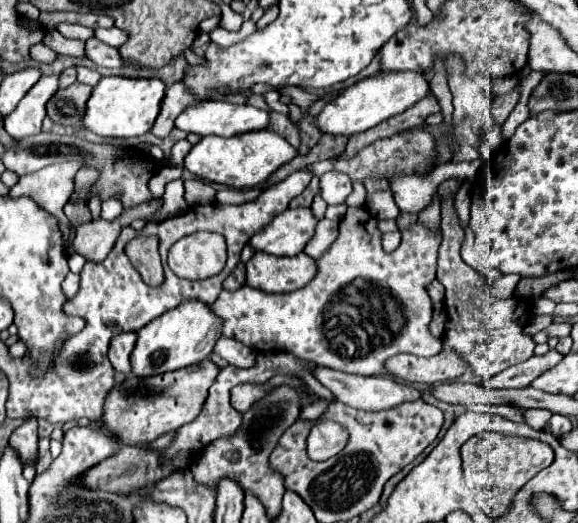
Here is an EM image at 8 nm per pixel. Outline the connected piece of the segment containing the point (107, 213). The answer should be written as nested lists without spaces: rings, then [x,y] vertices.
[[[109,197],[109,199],[105,199],[105,201],[103,201],[101,217],[103,217],[103,219],[107,219],[107,221],[111,221],[111,219],[119,217],[119,215],[121,215],[121,211],[123,211],[121,201],[119,201],[117,197]]]

